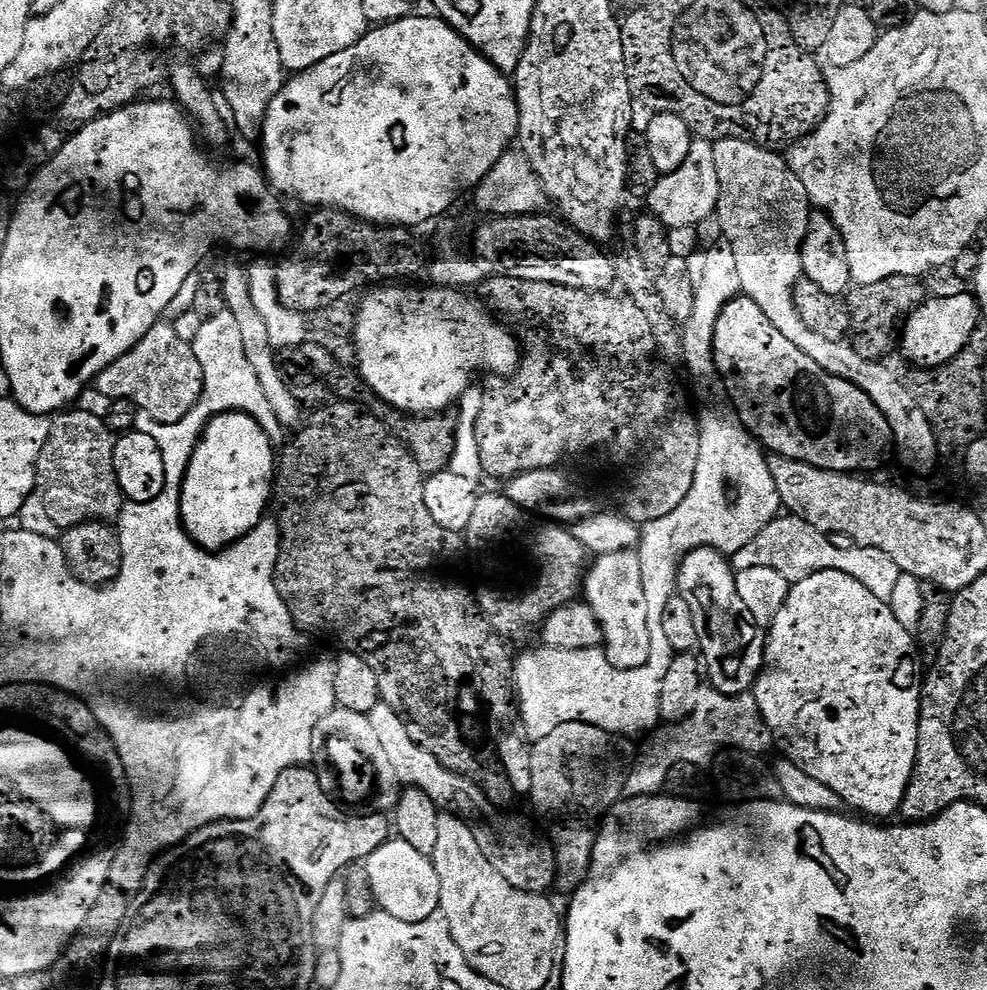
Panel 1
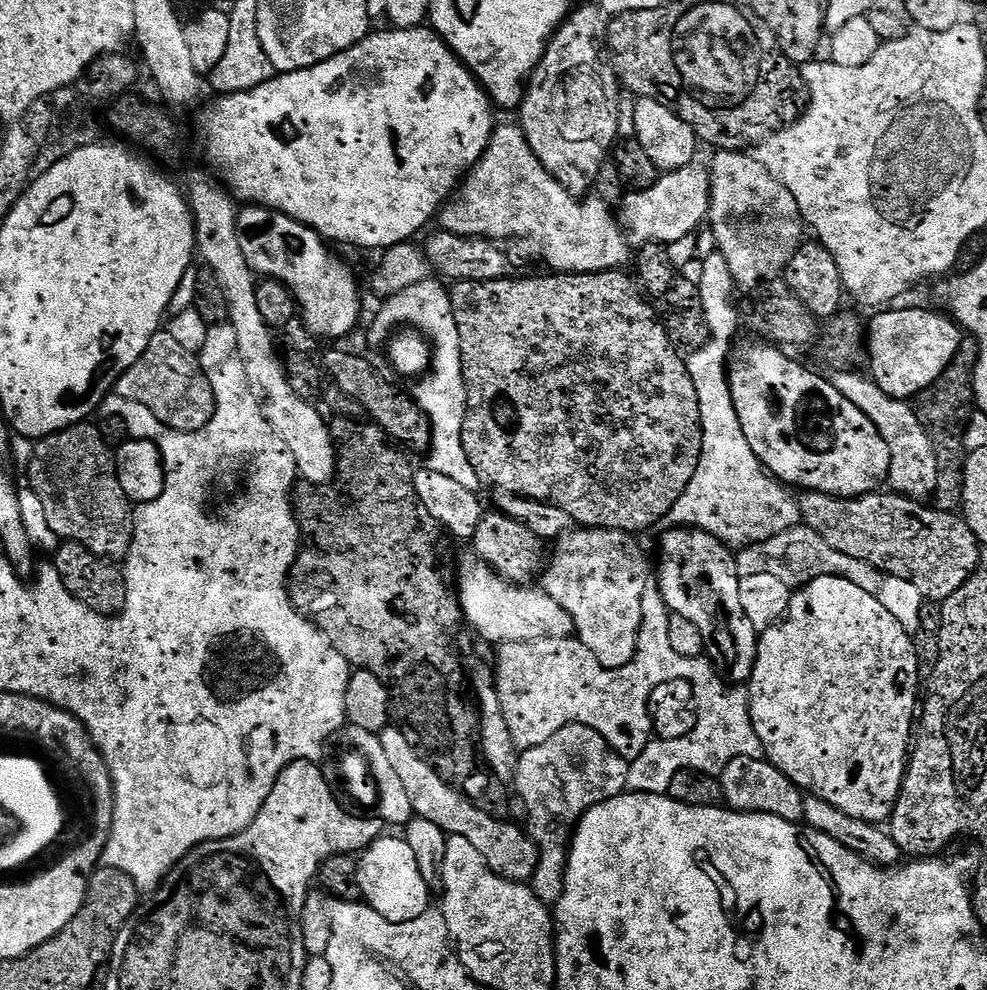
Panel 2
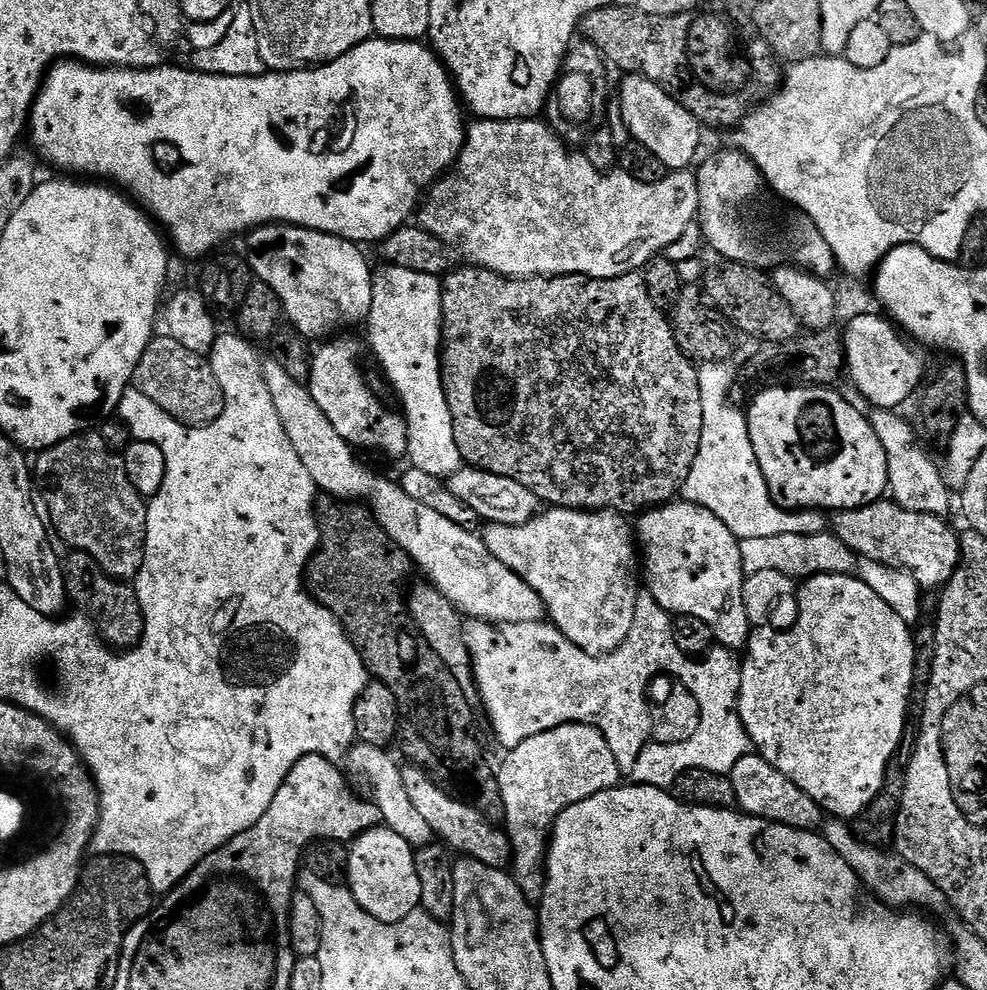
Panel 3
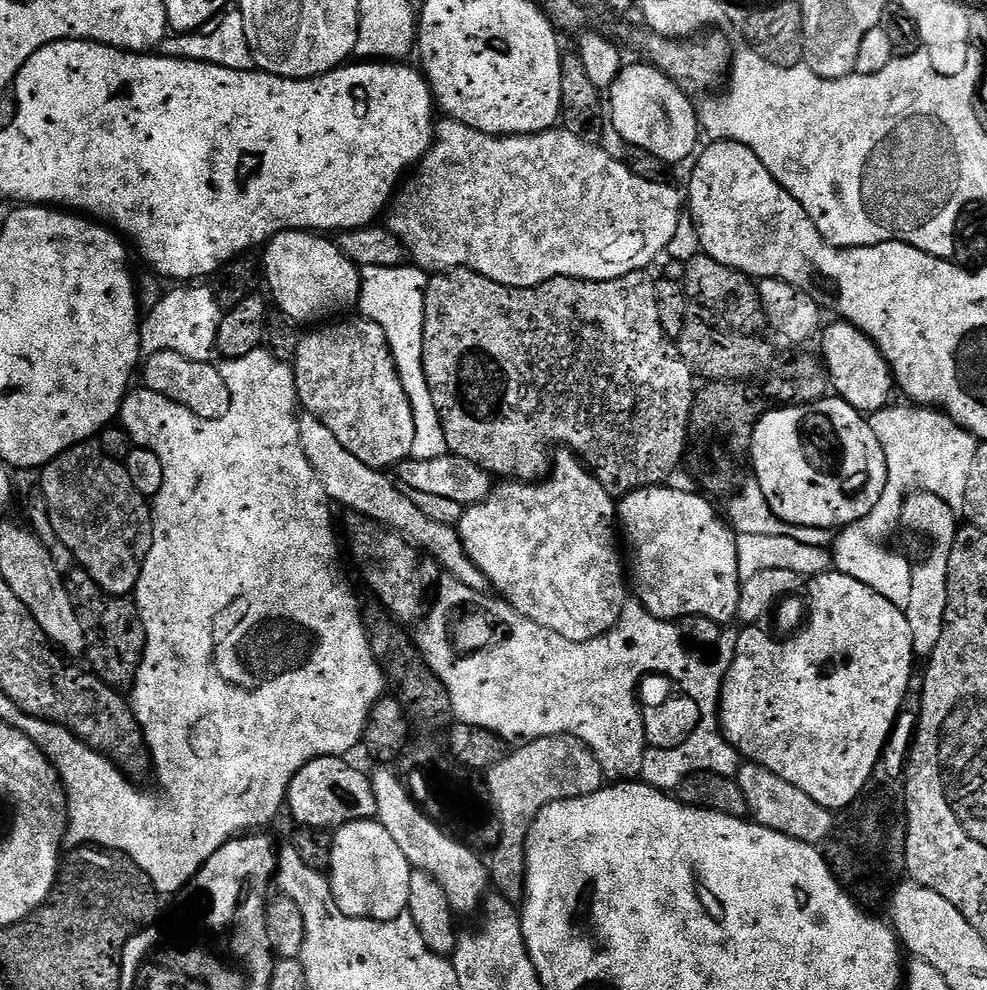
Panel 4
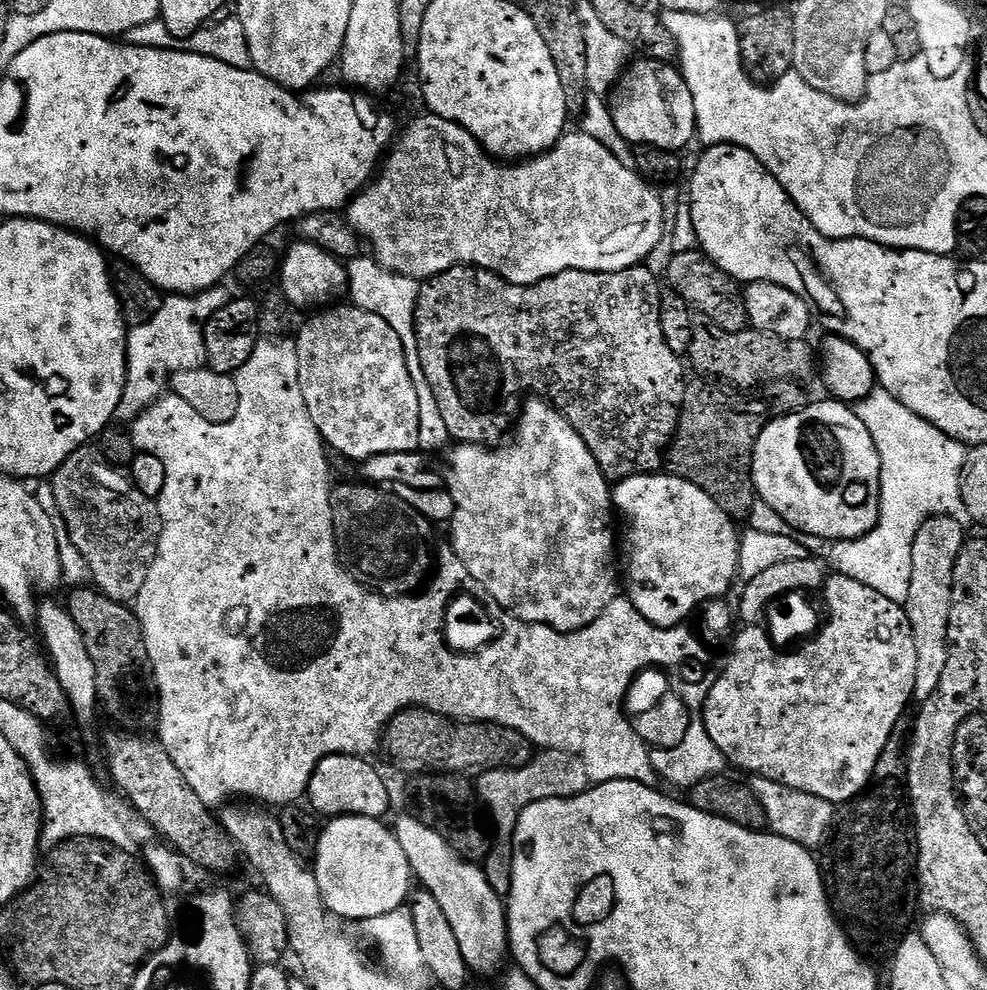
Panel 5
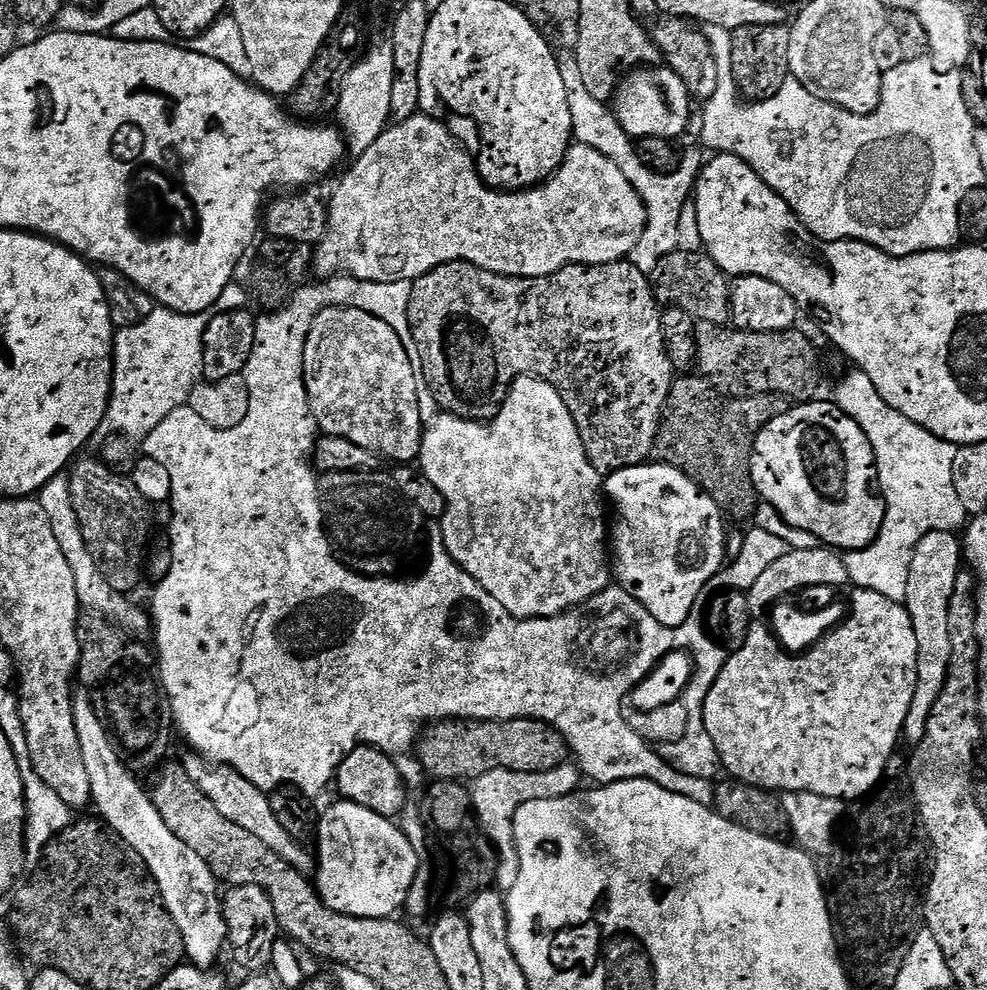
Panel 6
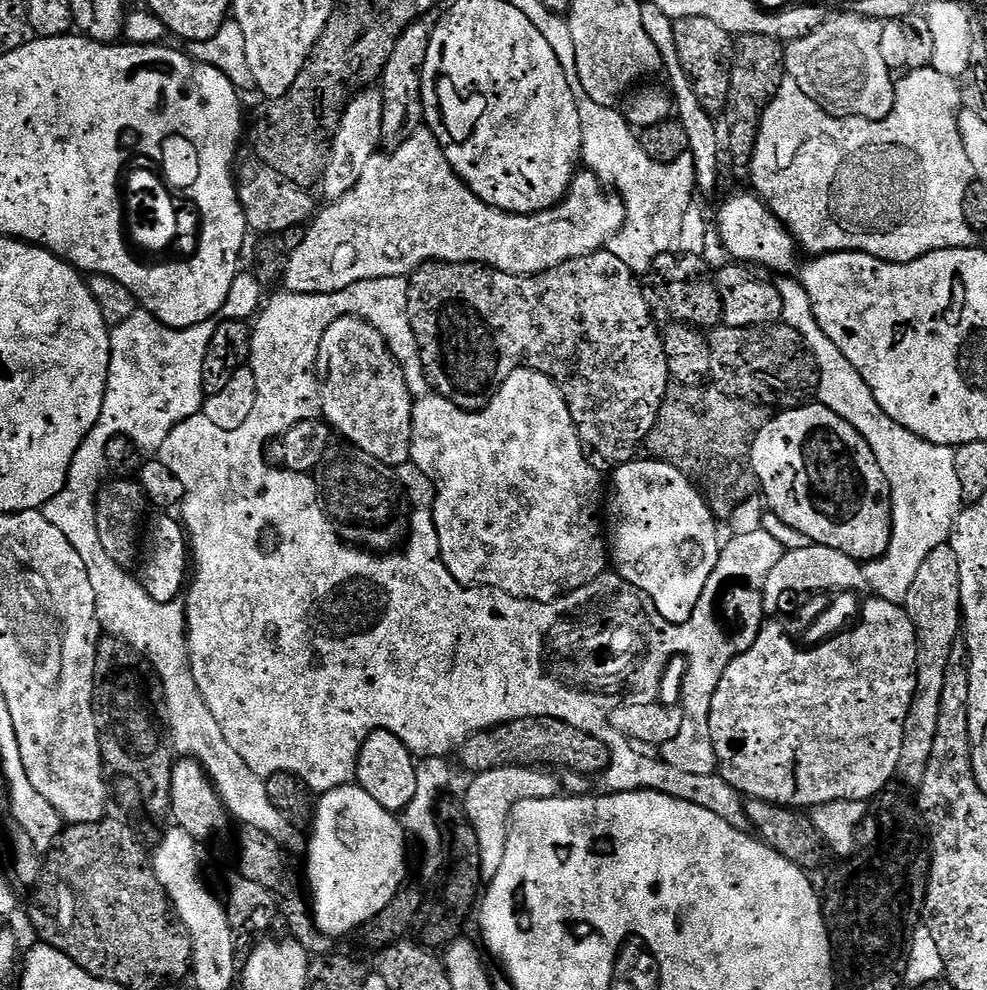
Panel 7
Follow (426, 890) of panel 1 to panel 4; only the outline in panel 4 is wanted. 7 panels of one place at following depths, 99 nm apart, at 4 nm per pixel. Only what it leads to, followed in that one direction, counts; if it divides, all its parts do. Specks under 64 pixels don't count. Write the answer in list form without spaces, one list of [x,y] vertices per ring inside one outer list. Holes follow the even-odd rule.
[[[375,819],[356,820],[352,824],[344,824],[335,829],[332,838],[330,879],[332,893],[346,915],[360,916],[363,920],[393,920],[405,915],[408,911],[408,899],[412,893],[413,871],[412,863],[408,861],[398,842],[390,838],[390,830],[383,828]]]

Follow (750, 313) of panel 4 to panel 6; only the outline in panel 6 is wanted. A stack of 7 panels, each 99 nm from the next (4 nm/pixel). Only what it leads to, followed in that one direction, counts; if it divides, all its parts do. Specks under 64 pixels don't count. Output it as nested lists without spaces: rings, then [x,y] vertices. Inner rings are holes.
[[[703,251],[686,253],[671,252],[658,262],[658,266],[650,273],[652,286],[657,301],[669,308],[686,310],[697,321],[705,320],[717,326],[724,326],[731,321],[729,277]]]

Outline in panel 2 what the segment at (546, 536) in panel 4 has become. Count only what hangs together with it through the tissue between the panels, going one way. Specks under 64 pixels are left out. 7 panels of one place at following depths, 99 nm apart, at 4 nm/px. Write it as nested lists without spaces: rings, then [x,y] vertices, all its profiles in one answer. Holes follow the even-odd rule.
[[[577,527],[575,530],[569,530],[563,533],[563,535],[555,541],[555,544],[557,543],[556,549],[554,549],[553,552],[551,549],[550,559],[547,561],[546,567],[542,572],[542,580],[544,576],[542,591],[550,598],[554,598],[554,602],[558,602],[558,606],[562,606],[562,610],[566,610],[570,614],[575,635],[596,655],[598,662],[603,668],[625,668],[625,666],[631,664],[632,659],[636,657],[639,628],[642,626],[642,596],[646,594],[646,590],[650,586],[650,580],[648,580],[648,560],[644,557],[644,552],[640,549],[640,544],[636,540],[639,539],[637,539],[635,535],[627,532],[615,532],[609,528]]]

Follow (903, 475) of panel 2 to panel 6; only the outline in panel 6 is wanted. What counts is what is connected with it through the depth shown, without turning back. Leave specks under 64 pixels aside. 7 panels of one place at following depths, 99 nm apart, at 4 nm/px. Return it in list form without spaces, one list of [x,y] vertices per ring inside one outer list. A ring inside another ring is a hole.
[[[931,532],[918,542],[914,558],[910,562],[910,578],[906,582],[904,607],[914,622],[914,638],[918,638],[918,682],[914,686],[914,702],[910,702],[910,714],[902,733],[912,746],[920,744],[926,734],[926,722],[930,722],[930,710],[942,694],[946,674],[950,666],[950,598],[954,594],[954,582],[962,570],[962,540],[955,532]]]

